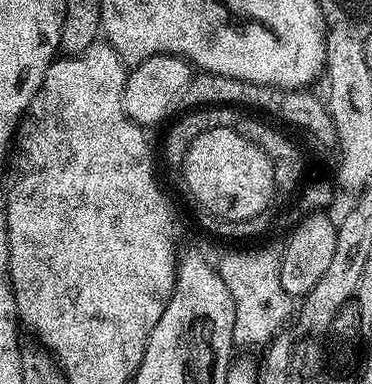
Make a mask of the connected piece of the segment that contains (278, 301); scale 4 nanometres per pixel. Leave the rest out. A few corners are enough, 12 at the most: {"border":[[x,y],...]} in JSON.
{"border":[[248,249],[218,270],[233,346],[265,348],[292,311],[281,254]]}

